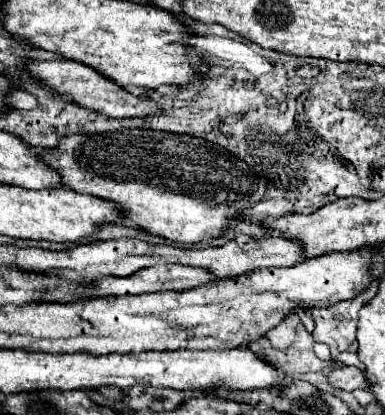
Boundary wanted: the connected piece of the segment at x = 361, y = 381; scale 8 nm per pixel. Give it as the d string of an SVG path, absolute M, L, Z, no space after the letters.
M337 367L337 369L333 369L333 373L327 379L329 379L329 383L333 387L347 389L347 391L367 389L369 387L367 377L357 367Z

